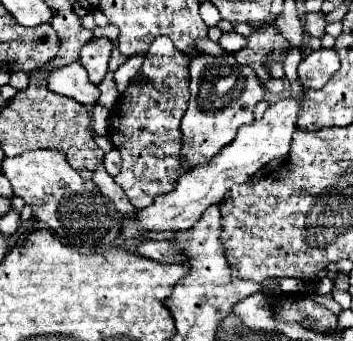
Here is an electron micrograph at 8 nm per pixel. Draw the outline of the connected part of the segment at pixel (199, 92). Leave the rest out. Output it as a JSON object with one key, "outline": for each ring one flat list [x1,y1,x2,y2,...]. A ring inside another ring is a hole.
{"outline":[[225,52,223,56,195,56,191,60,189,88,191,100,181,122,185,140,183,160,185,164,189,164,189,168,195,168,195,164,209,162,225,144,233,140,243,124,249,124,253,120,253,108,259,100,263,100,265,86,257,80,253,68,239,64,233,54]]}

